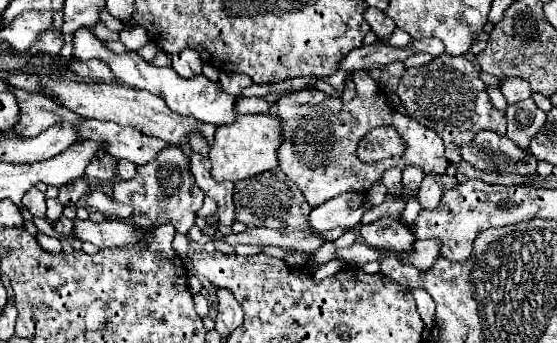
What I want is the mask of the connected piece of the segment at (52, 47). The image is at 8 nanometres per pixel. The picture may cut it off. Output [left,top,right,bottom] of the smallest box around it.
[28,27,64,55]

